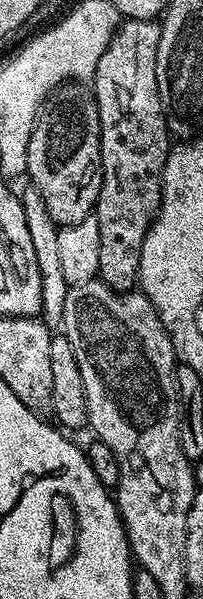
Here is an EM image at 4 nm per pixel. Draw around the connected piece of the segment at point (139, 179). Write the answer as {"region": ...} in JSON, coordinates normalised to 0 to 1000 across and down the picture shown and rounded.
{"region":[[[611,32],[547,60],[517,90],[478,104],[458,129],[458,159],[488,185],[488,242],[498,244],[498,324],[468,339],[458,359],[478,364],[478,384],[498,389],[498,426],[483,466],[567,487],[650,486],[685,472],[695,411],[714,391],[783,356],[803,285],[823,255],[852,245],[833,225],[833,202],[773,150],[773,77],[783,40],[764,33]]]}

